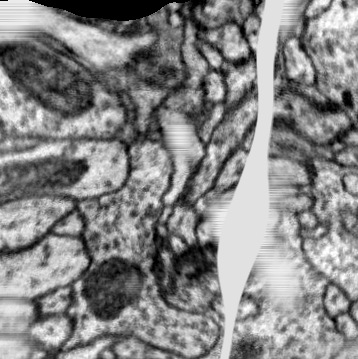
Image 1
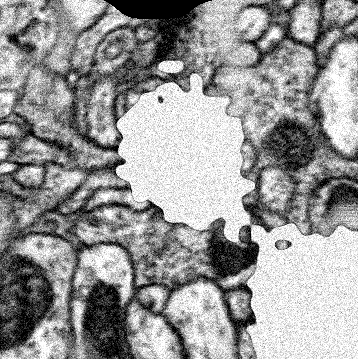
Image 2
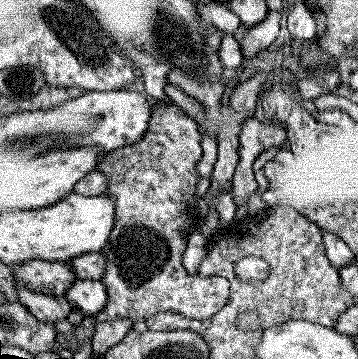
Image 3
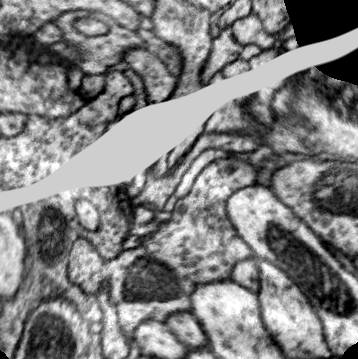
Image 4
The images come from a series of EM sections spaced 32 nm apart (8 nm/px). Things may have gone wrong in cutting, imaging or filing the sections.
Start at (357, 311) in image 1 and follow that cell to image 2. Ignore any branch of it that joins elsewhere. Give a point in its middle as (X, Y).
(250, 23)

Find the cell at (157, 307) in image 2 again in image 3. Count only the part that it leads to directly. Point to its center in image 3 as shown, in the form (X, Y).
(93, 184)

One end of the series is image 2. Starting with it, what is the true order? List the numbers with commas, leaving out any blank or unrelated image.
2, 4, 1, 3

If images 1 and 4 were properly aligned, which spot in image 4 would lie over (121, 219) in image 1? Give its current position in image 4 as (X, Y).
(201, 233)

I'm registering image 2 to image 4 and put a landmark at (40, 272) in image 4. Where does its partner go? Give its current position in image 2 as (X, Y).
(320, 158)

